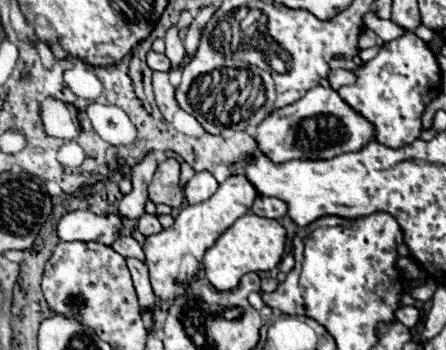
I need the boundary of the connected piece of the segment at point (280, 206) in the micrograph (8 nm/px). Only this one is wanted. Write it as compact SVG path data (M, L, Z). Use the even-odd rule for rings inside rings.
M257 196L255 202L253 202L253 206L251 206L251 212L257 214L257 216L279 220L279 218L283 218L287 214L287 206L285 206L285 202L277 200L277 198Z

